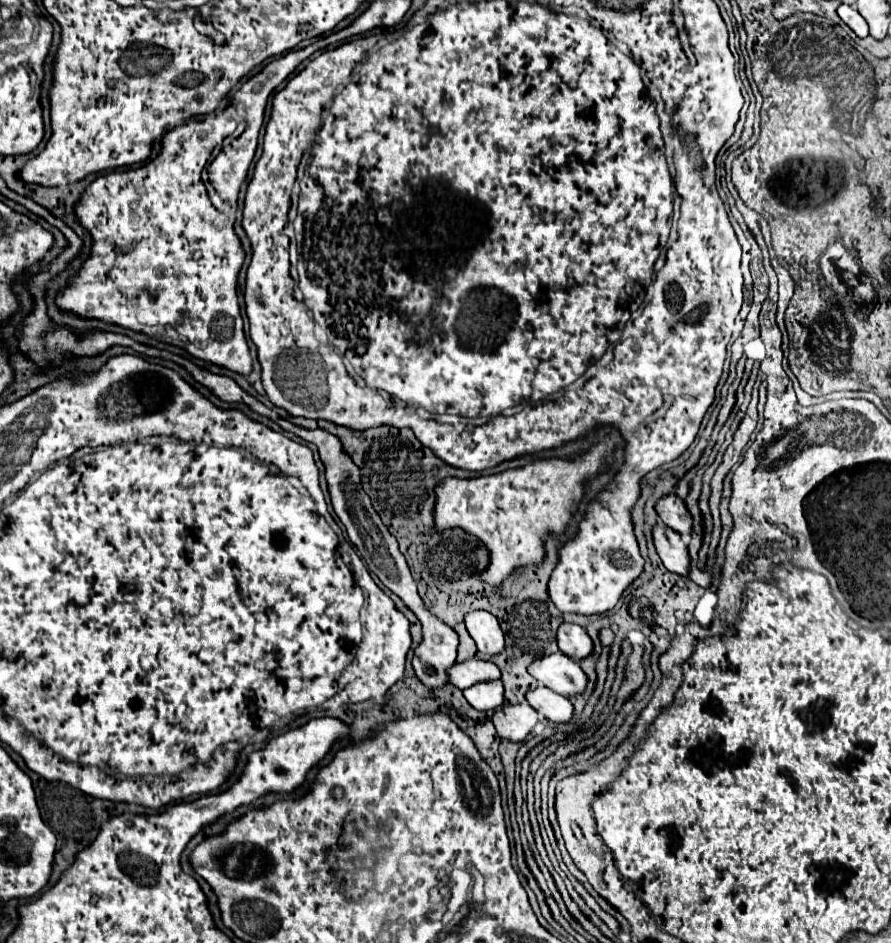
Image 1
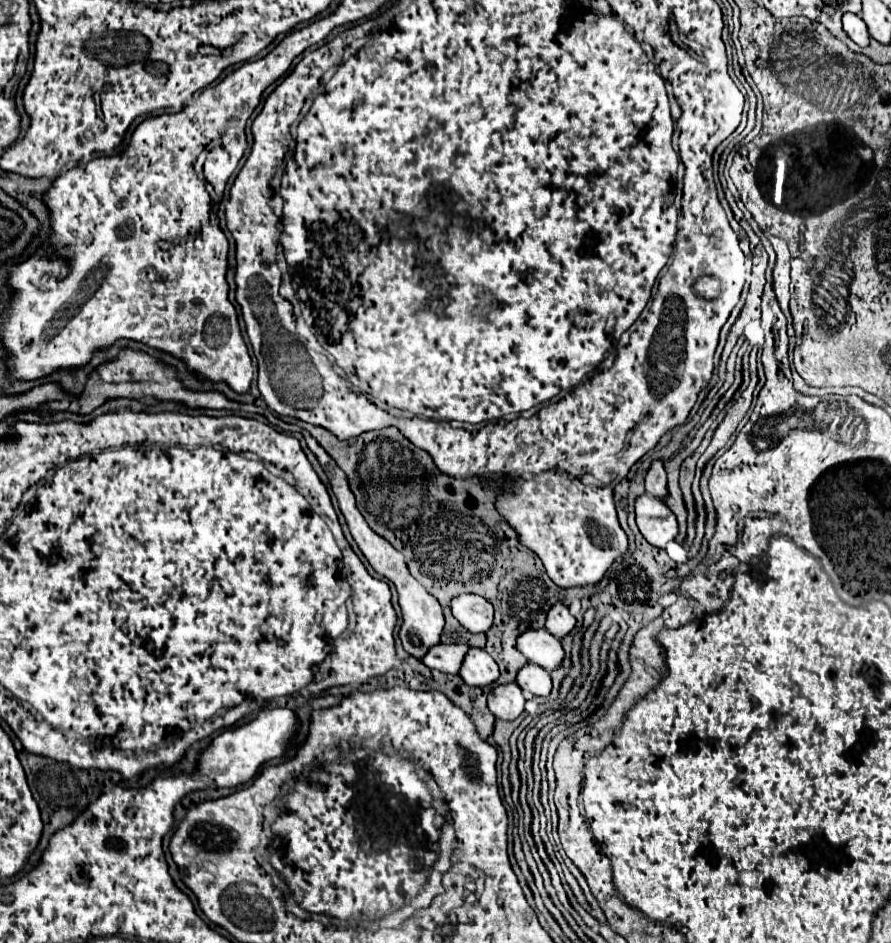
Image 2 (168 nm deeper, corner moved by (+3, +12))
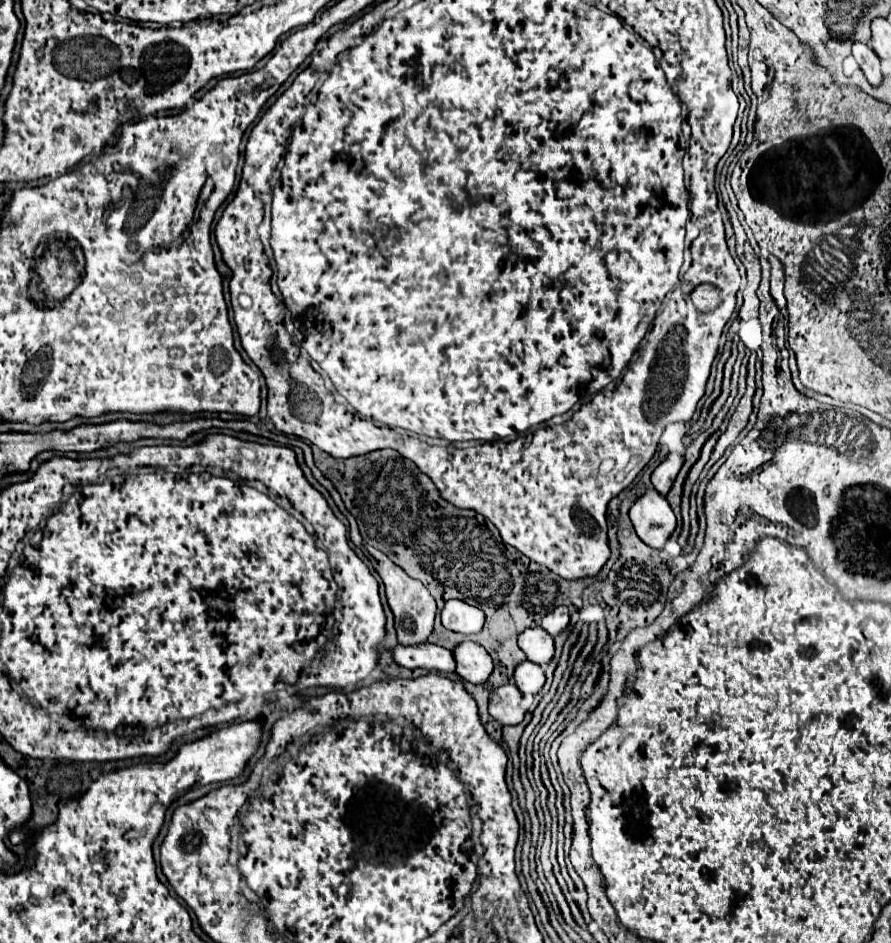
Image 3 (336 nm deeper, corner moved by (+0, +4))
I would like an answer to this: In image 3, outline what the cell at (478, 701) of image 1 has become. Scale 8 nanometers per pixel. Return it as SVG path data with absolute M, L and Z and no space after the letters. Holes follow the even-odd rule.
M471 641L461 643L455 651L455 663L457 663L457 675L473 685L483 685L489 681L493 673L493 661L489 653Z

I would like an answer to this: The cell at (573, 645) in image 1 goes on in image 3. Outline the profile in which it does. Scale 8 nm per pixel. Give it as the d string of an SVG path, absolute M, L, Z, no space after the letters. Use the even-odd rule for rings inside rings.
M555 607L551 613L545 615L541 621L541 627L551 635L557 637L561 631L565 631L569 625L569 609L567 607Z

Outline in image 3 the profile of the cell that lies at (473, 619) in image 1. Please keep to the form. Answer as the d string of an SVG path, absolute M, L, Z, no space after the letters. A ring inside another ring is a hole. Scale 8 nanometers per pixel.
M453 599L447 601L443 611L441 611L441 621L443 627L455 633L465 633L465 635L473 635L479 633L485 621L485 613L479 607L467 605L465 601Z

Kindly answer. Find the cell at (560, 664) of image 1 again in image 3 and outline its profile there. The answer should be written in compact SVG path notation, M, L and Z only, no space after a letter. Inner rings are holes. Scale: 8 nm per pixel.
M539 625L531 627L529 631L523 631L519 635L519 647L523 649L523 653L527 655L529 661L533 661L541 667L547 667L549 661L553 659L553 653L555 653L553 637L545 629L541 629Z

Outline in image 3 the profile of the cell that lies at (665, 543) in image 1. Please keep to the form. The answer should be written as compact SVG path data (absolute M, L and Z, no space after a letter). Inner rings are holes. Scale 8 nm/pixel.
M649 489L633 503L629 517L641 541L653 549L663 549L677 527L675 513L669 507L667 499L663 495L657 495L653 489Z

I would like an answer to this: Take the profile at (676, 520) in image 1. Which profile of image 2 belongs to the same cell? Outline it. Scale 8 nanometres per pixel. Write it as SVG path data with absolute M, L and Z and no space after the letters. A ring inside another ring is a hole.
M656 459L648 473L646 473L646 493L658 497L658 499L664 499L668 495L668 489L666 489L666 469L664 469L664 461L662 459Z

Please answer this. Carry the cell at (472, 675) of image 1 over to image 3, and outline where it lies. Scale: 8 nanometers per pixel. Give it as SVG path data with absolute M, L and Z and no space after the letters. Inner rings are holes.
M425 643L423 647L401 647L397 645L393 651L393 657L399 665L409 667L409 669L425 669L433 673L445 673L453 675L455 673L455 659L453 653L445 647Z

